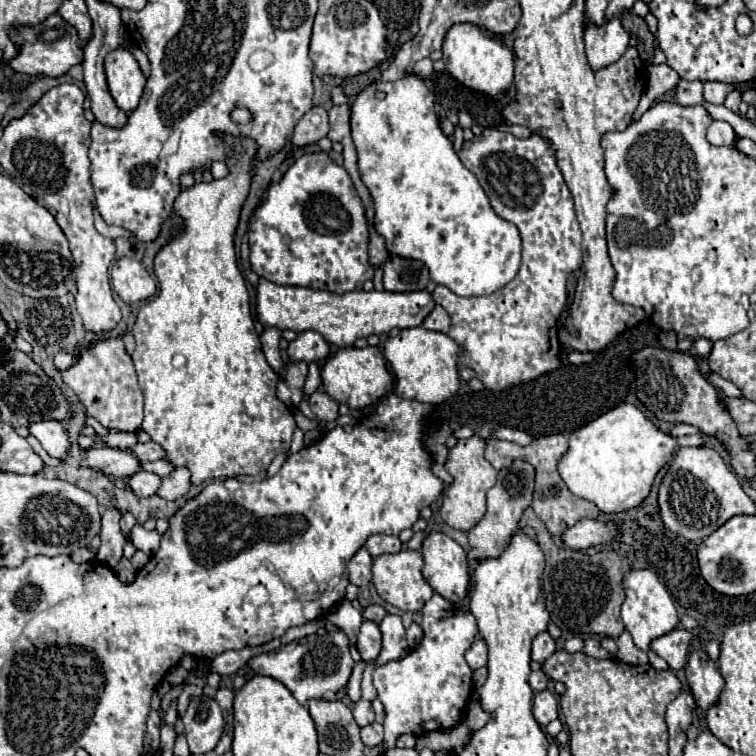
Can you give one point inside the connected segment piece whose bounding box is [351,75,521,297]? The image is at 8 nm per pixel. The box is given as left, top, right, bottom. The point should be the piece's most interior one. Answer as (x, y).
(428, 207)

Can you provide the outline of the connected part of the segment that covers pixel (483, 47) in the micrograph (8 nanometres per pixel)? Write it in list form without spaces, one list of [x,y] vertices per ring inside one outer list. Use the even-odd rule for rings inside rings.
[[[453,25],[443,43],[443,63],[447,71],[465,87],[489,95],[491,99],[499,101],[503,93],[511,89],[513,83],[513,53],[505,49],[493,37],[485,37],[485,31],[477,25]]]

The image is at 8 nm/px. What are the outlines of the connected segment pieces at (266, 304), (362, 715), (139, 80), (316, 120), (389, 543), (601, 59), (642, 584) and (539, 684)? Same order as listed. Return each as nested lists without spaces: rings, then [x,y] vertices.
[[[259,277],[255,311],[263,327],[275,327],[281,331],[291,329],[295,333],[317,331],[323,335],[327,343],[333,343],[337,347],[351,347],[359,337],[389,333],[393,327],[399,329],[419,327],[433,307],[435,301],[427,291],[413,291],[413,293],[351,291],[345,295],[335,295],[305,287],[275,285]]]
[[[365,699],[357,701],[357,703],[355,703],[355,707],[353,707],[353,717],[355,717],[355,721],[357,721],[357,725],[359,725],[359,727],[371,725],[371,723],[375,721],[375,713],[373,713],[371,703],[369,703],[369,701],[365,701]]]
[[[119,47],[107,53],[105,73],[109,91],[123,111],[133,111],[139,105],[145,87],[145,75],[129,49]]]
[[[313,107],[295,125],[291,141],[295,147],[305,147],[305,145],[317,143],[321,137],[326,137],[328,133],[329,117],[327,111],[323,107]]]
[[[371,535],[365,543],[365,549],[373,555],[379,557],[383,553],[399,553],[403,549],[403,543],[395,535]]]
[[[611,19],[603,27],[587,25],[585,29],[585,55],[589,65],[599,71],[619,61],[629,47],[629,35],[619,19]]]
[[[631,569],[627,575],[625,575],[625,603],[621,607],[621,617],[623,617],[623,623],[625,623],[625,629],[631,633],[635,645],[639,649],[643,649],[647,655],[649,655],[649,663],[655,667],[655,669],[669,669],[667,661],[663,661],[653,649],[651,649],[651,641],[655,641],[657,637],[665,635],[665,633],[671,633],[677,623],[679,623],[679,617],[677,617],[677,609],[673,605],[673,599],[669,595],[669,591],[665,589],[665,585],[657,579],[657,575],[649,569]]]
[[[539,669],[539,671],[531,671],[531,677],[529,677],[529,685],[533,691],[543,691],[547,689],[547,683],[549,683],[549,677]]]

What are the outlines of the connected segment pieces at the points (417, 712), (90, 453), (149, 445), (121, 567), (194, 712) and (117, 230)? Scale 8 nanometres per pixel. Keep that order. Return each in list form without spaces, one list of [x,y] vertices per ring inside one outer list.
[[[435,593],[421,613],[425,629],[421,643],[403,659],[387,661],[373,669],[373,685],[385,709],[385,749],[393,749],[395,739],[403,733],[419,737],[427,731],[457,725],[473,691],[473,671],[465,661],[465,651],[477,635],[477,621],[469,611],[469,603],[455,609],[451,601]]]
[[[91,447],[83,457],[83,465],[103,471],[107,477],[131,477],[141,469],[141,461],[131,451],[113,447]]]
[[[147,441],[147,443],[137,443],[133,449],[131,449],[141,461],[157,461],[157,459],[163,459],[165,455],[165,449],[155,443],[155,441]]]
[[[125,557],[119,561],[119,565],[117,565],[113,571],[115,571],[115,575],[117,575],[123,583],[131,583],[131,581],[135,579],[135,569],[131,567],[129,559],[125,559]]]
[[[193,697],[189,709],[183,717],[185,737],[193,755],[209,753],[219,743],[223,731],[223,713],[215,699],[211,697]]]
[[[96,208],[94,209],[93,214],[94,214],[95,228],[101,235],[105,235],[111,238],[124,236],[125,230],[121,227],[107,225],[105,221],[103,221],[103,219],[101,218]]]

